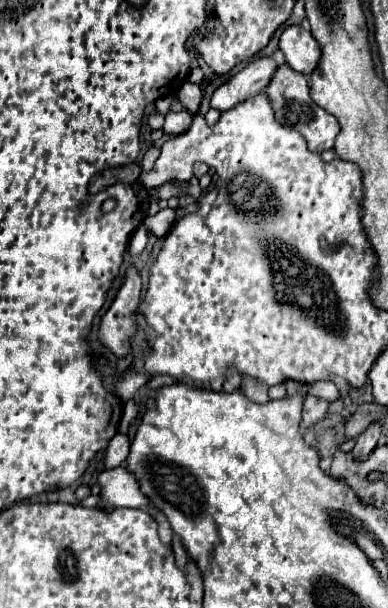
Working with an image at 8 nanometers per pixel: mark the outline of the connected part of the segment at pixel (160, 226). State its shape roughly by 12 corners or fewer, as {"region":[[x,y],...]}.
{"region":[[162,209],[144,221],[156,237],[174,225],[174,211]]}

